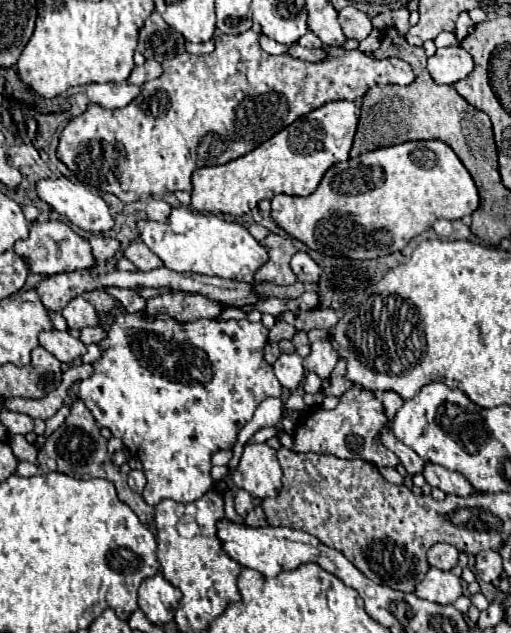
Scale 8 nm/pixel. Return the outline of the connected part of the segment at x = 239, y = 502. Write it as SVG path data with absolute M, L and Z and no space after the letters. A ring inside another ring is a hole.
M236 489L236 493L234 493L234 507L236 507L238 515L244 517L254 507L250 493L246 493L244 489Z

